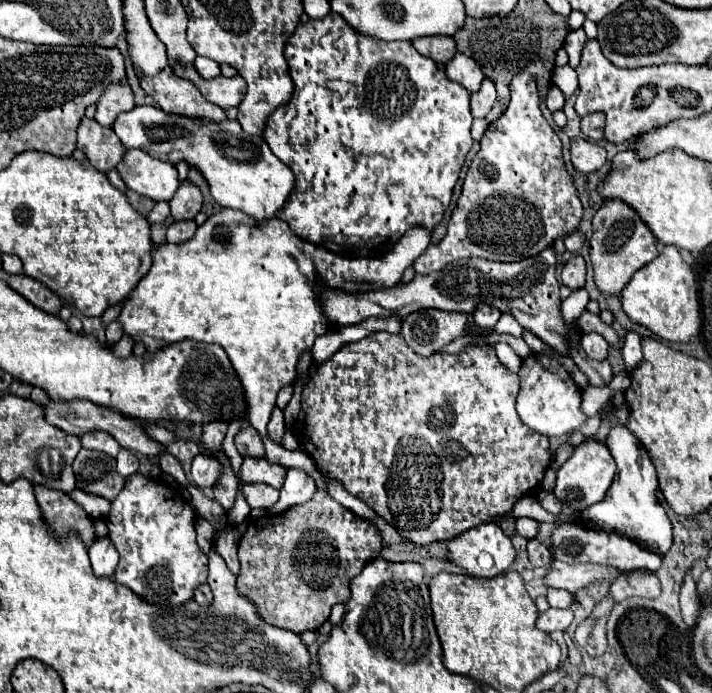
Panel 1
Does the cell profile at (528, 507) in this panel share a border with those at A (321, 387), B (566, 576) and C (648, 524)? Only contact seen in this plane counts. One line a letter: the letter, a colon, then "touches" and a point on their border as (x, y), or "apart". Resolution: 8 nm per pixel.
A: touches (513, 506)
B: apart
C: apart

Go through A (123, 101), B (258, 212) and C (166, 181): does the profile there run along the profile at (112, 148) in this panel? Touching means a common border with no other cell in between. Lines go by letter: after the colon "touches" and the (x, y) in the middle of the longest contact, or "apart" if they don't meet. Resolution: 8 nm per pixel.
A: touches (101, 124)
B: touches (119, 139)
C: touches (121, 160)

